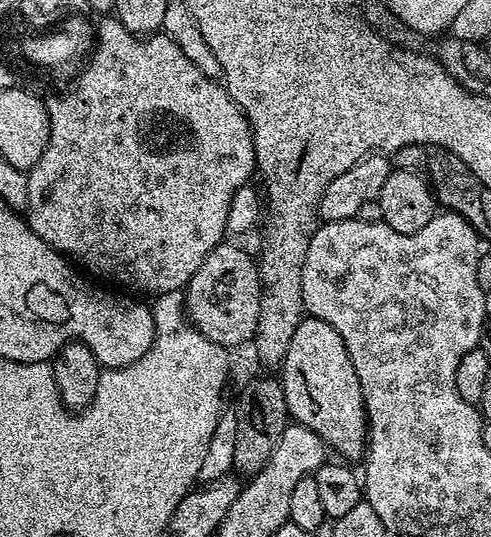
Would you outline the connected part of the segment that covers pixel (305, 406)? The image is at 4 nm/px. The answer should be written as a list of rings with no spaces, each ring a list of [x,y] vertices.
[[[305,318],[298,330],[294,330],[294,339],[282,365],[283,372],[289,417],[309,428],[331,451],[333,448],[340,455],[337,457],[348,462],[359,461],[366,452],[368,415],[364,413],[362,386],[343,338],[326,322]]]

